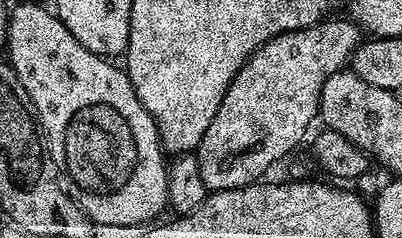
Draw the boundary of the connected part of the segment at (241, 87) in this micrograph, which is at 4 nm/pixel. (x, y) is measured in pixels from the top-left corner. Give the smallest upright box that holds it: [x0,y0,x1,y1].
[195,18,362,193]

